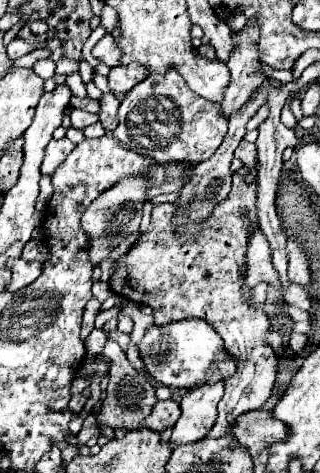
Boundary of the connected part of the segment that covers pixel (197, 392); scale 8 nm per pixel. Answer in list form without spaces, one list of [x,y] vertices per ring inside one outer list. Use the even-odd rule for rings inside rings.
[[[223,384],[197,386],[181,400],[181,418],[173,426],[169,448],[203,440],[215,424],[217,404],[223,396]]]

